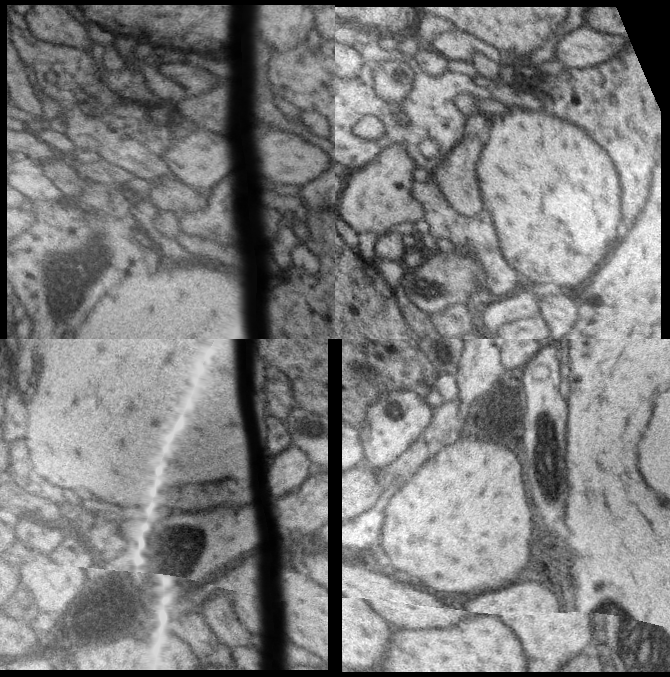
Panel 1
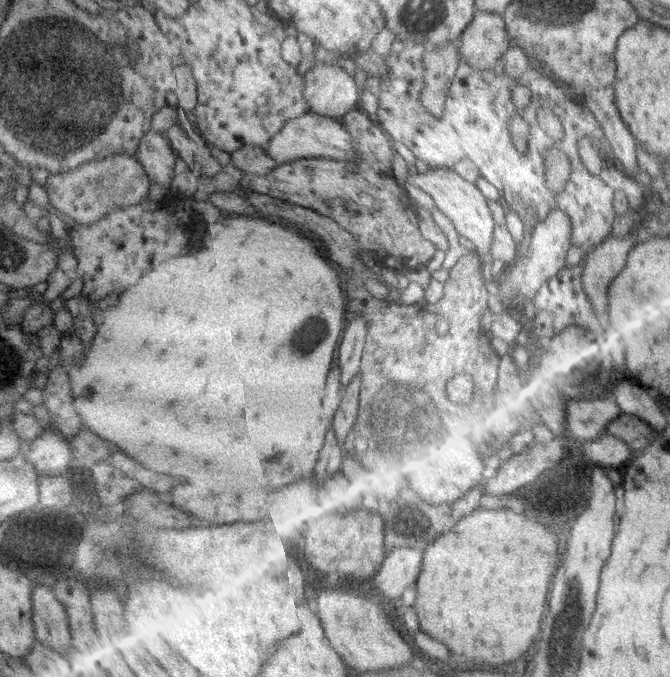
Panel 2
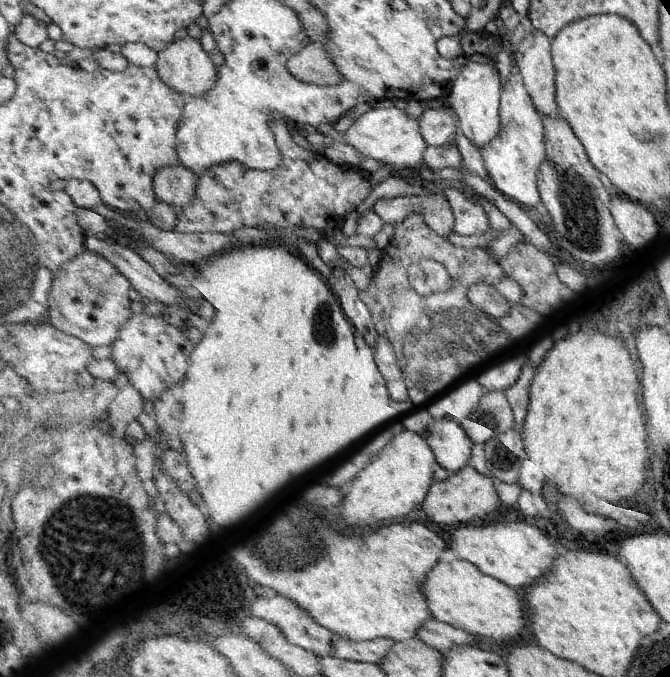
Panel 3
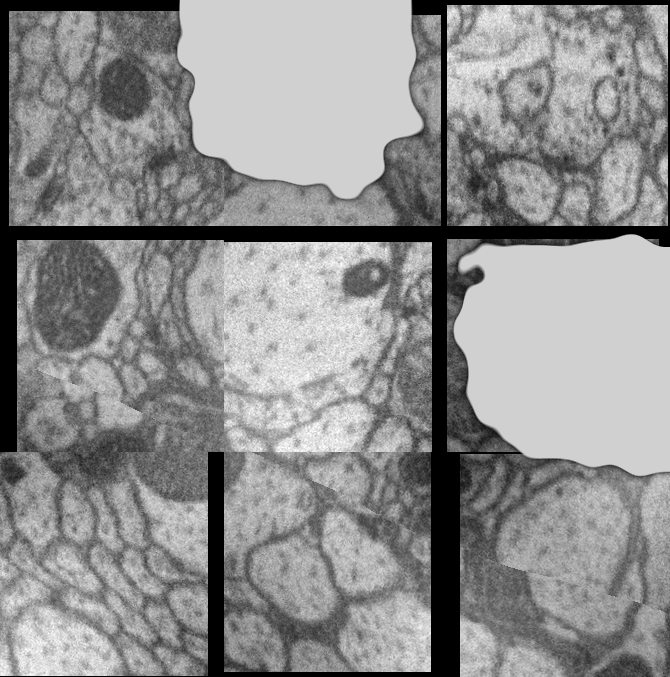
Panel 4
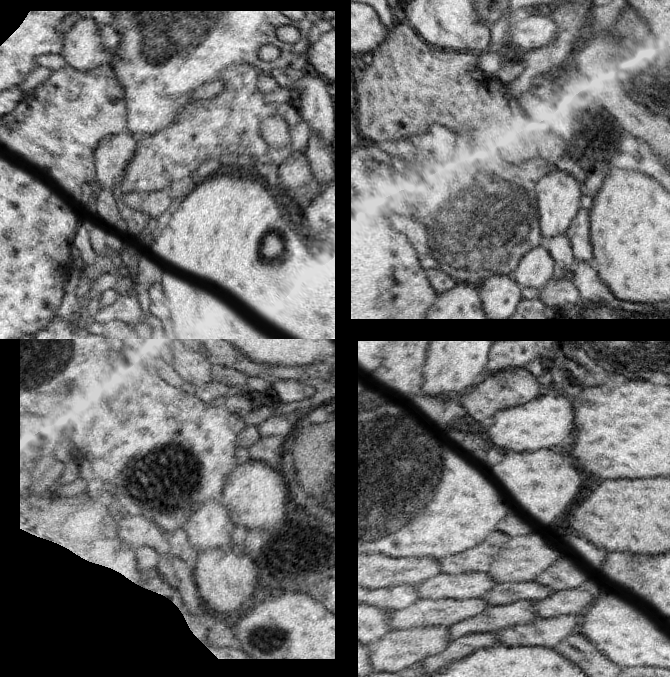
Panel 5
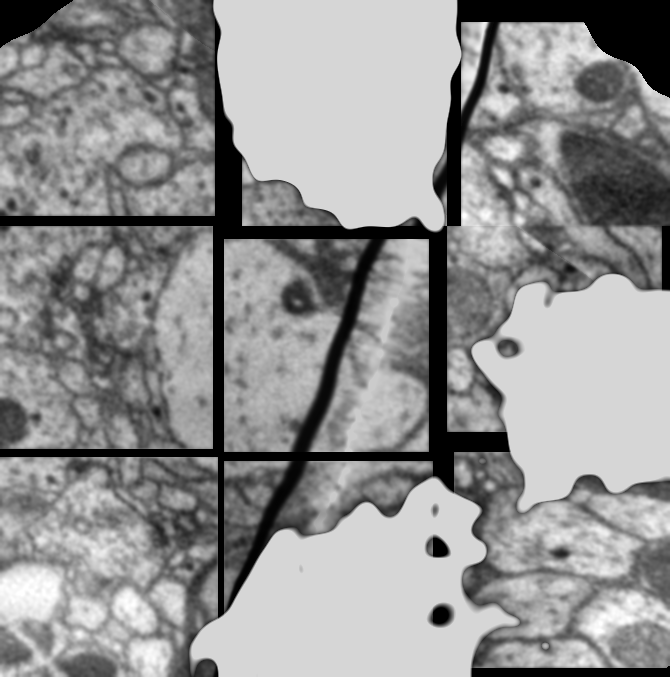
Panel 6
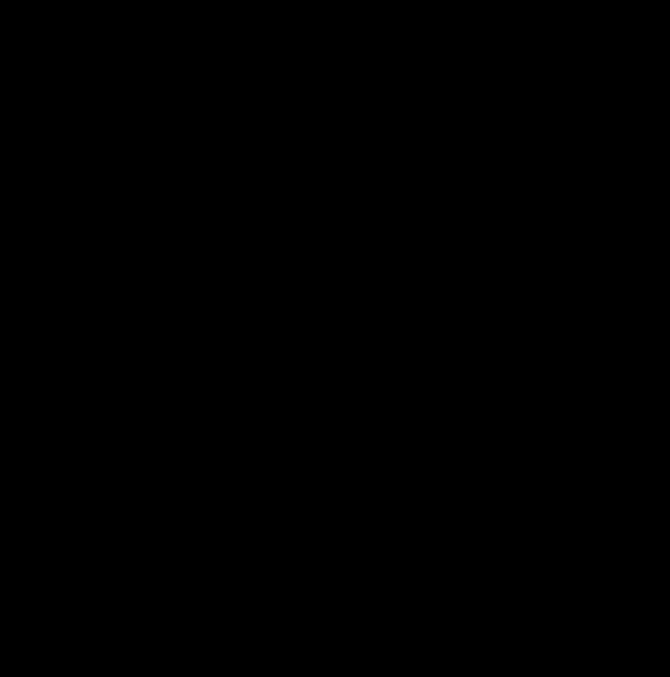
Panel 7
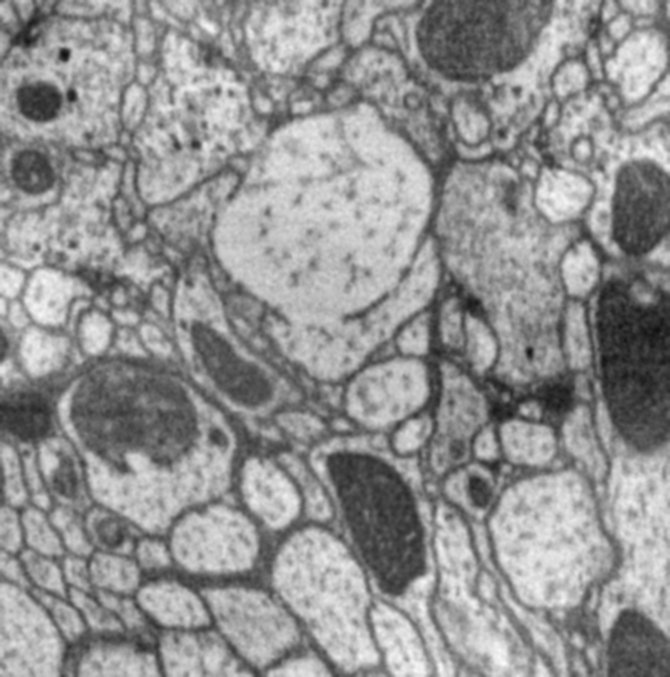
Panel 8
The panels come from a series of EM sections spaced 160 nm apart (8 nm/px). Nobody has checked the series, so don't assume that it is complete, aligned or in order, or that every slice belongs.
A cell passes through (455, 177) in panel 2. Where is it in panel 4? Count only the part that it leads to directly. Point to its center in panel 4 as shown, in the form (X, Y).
(529, 190)

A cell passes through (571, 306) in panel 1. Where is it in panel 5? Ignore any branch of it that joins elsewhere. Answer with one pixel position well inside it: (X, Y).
(540, 28)

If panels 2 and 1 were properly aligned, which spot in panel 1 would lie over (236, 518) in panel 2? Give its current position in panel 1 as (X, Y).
(240, 478)

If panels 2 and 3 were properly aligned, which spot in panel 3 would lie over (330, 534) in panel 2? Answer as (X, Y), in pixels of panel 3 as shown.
(452, 496)

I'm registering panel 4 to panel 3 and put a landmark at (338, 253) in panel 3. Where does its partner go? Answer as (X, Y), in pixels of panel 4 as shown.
(410, 255)

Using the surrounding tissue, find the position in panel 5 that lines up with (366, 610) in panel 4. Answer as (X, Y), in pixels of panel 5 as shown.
(610, 434)

